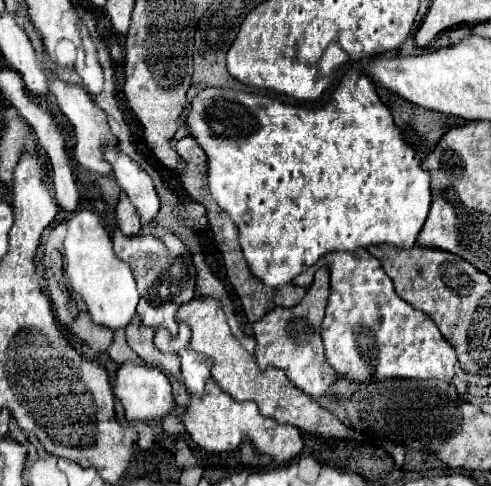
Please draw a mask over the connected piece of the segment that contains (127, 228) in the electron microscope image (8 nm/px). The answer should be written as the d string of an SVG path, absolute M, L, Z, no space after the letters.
M124 191L120 193L120 201L116 205L116 221L118 221L118 227L124 231L124 235L136 235L136 231L140 231L140 219L128 195L124 195Z

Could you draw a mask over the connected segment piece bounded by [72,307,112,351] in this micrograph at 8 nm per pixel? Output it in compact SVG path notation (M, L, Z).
M82 307L78 317L72 323L74 333L92 349L96 351L106 351L108 345L112 343L112 331L108 327L100 327L98 323L92 323L88 311Z

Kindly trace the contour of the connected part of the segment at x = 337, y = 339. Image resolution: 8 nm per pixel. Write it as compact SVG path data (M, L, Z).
M356 249L354 253L348 251L332 251L324 255L318 265L306 269L302 275L294 279L296 285L302 285L304 277L314 277L316 269L320 265L326 265L330 271L330 299L326 307L326 317L322 321L322 341L324 351L330 367L336 373L336 383L332 385L332 395L344 395L352 397L360 383L374 379L438 379L444 383L450 383L454 377L454 365L456 365L456 351L452 345L440 335L436 323L404 303L394 287L390 277L382 271L376 257L372 257L366 249Z

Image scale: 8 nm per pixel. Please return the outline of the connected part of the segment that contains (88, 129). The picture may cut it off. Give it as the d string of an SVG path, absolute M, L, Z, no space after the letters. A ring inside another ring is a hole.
M52 77L50 79L50 93L54 95L60 111L70 119L70 123L74 125L74 133L76 133L76 147L74 147L74 157L76 161L88 169L88 171L96 171L96 173L102 173L102 175L110 175L112 173L112 167L110 163L104 159L102 155L102 149L106 145L116 145L116 139L110 131L110 125L108 125L108 115L96 107L96 103L90 99L90 95L78 87L78 85L70 85L58 77Z

